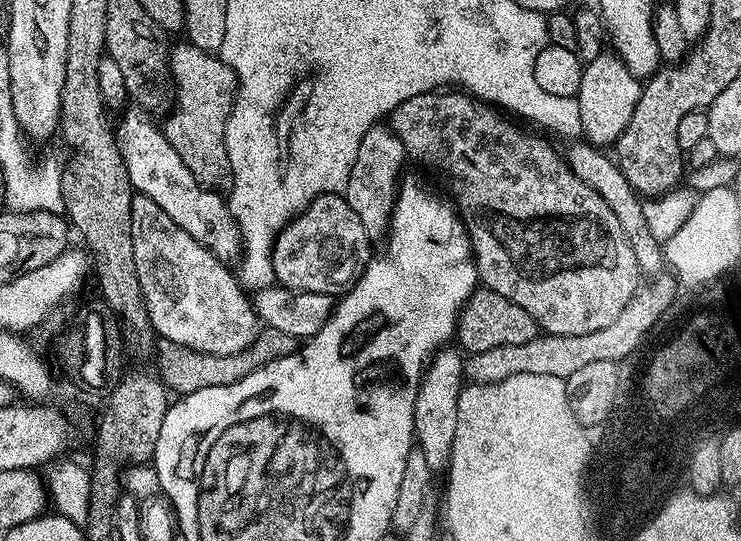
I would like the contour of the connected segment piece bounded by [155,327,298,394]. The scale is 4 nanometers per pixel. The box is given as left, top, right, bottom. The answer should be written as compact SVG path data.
M261 327L257 331L254 342L246 346L238 354L226 354L215 356L205 352L195 352L189 348L181 348L178 344L167 342L159 345L161 348L156 352L156 368L160 381L163 382L173 393L183 394L202 390L206 386L230 386L242 378L246 378L254 370L266 366L283 356L289 356L298 347L297 340L290 334L281 334L273 328Z

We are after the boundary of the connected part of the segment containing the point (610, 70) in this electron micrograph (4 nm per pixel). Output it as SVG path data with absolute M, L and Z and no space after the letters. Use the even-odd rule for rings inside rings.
M602 54L583 65L584 73L575 98L581 111L581 130L583 139L593 146L615 145L616 139L626 130L626 122L638 106L641 81L620 61L615 54Z

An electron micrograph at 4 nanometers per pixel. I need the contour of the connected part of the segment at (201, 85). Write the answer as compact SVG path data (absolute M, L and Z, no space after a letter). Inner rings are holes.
M187 42L171 45L168 66L171 79L174 81L174 103L167 113L169 114L168 121L162 124L164 137L168 139L170 146L174 146L174 150L178 152L178 158L182 158L182 162L186 164L186 170L194 174L198 183L216 186L216 183L230 172L230 148L226 143L226 137L232 104L236 101L238 87L236 75L234 70L230 70L230 66L226 66L223 60L213 53L203 52L201 48L196 48Z

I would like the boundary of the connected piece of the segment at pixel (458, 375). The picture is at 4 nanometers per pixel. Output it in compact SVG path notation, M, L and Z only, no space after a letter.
M445 346L428 361L418 386L418 394L414 398L414 440L418 451L424 455L433 470L447 469L448 461L452 459L452 443L454 429L458 426L458 398L463 376L464 360L461 353L455 347Z

